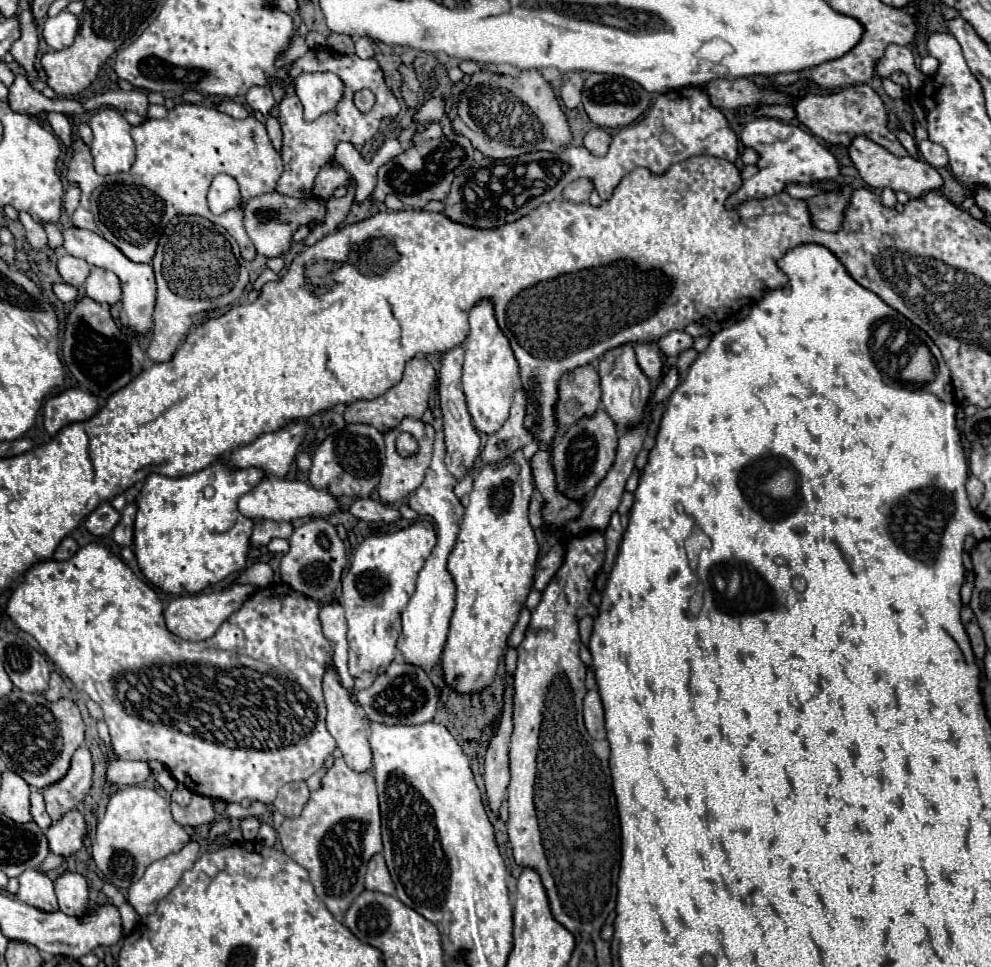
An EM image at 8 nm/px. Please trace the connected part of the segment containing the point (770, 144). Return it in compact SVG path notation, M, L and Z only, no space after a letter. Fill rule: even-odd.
M755 118L743 128L741 142L759 154L759 172L751 180L743 180L741 188L733 196L735 202L751 198L769 198L773 194L783 192L787 184L815 184L835 180L839 176L839 162L833 152L829 152L823 144L819 144L799 126L791 126L773 118Z

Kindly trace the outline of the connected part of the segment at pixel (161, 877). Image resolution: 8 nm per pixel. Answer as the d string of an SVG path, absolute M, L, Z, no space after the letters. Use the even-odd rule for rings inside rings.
M189 840L179 852L169 854L157 862L153 862L143 878L129 888L127 900L139 912L139 916L151 914L155 906L179 884L181 874L189 870L199 856L199 844Z

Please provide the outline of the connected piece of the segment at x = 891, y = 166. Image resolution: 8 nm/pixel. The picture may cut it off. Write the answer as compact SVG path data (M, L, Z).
M855 136L855 138L851 140L851 144L847 146L847 152L849 152L851 162L853 162L855 168L859 170L861 178L863 178L869 186L873 186L873 188L887 188L887 186L889 186L891 190L903 190L903 192L907 192L911 198L917 198L917 196L921 196L921 194L925 194L925 192L929 192L929 190L937 190L937 188L943 184L939 172L937 172L933 166L929 166L927 162L915 160L915 158L911 158L911 156L897 158L897 156L893 156L887 148L875 144L873 140L869 140L869 138L865 138L865 136Z

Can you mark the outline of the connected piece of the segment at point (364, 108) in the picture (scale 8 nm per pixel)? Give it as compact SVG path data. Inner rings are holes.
M359 90L359 92L355 94L353 102L355 102L355 106L359 108L359 112L367 114L367 112L371 112L371 108L375 106L375 94L373 94L371 90Z

